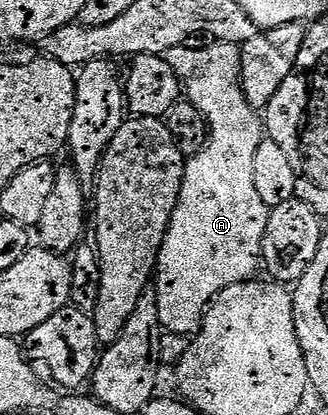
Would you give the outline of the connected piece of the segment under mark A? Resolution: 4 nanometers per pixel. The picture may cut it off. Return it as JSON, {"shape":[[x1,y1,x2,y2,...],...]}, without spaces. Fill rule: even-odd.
{"shape":[[213,41,210,44,210,47,189,47,193,45,173,47,163,56,177,75,177,80,183,88,184,98,199,111,208,123,208,138,199,147,196,155,186,162,185,176,183,177,183,185,179,193,179,201,175,205,175,213,169,222,169,228,167,229,165,240,161,246,161,252,157,258,157,270,155,272,155,290,157,292,161,326,168,334,184,335,186,337,192,337,201,330,201,323,205,319,205,312,209,310,210,303,217,298,217,295,223,293,223,289,231,289,231,285,250,282,256,276,253,274,259,271,259,268,262,266,261,246,263,245,263,233,267,233,267,221,269,220,269,212,271,210,263,201,263,197,259,197,258,191,255,190,255,149,259,149,263,138,263,123,259,118,258,112,248,103,247,97,244,96,244,91,241,88,241,48,236,43,226,43,224,41]]}

